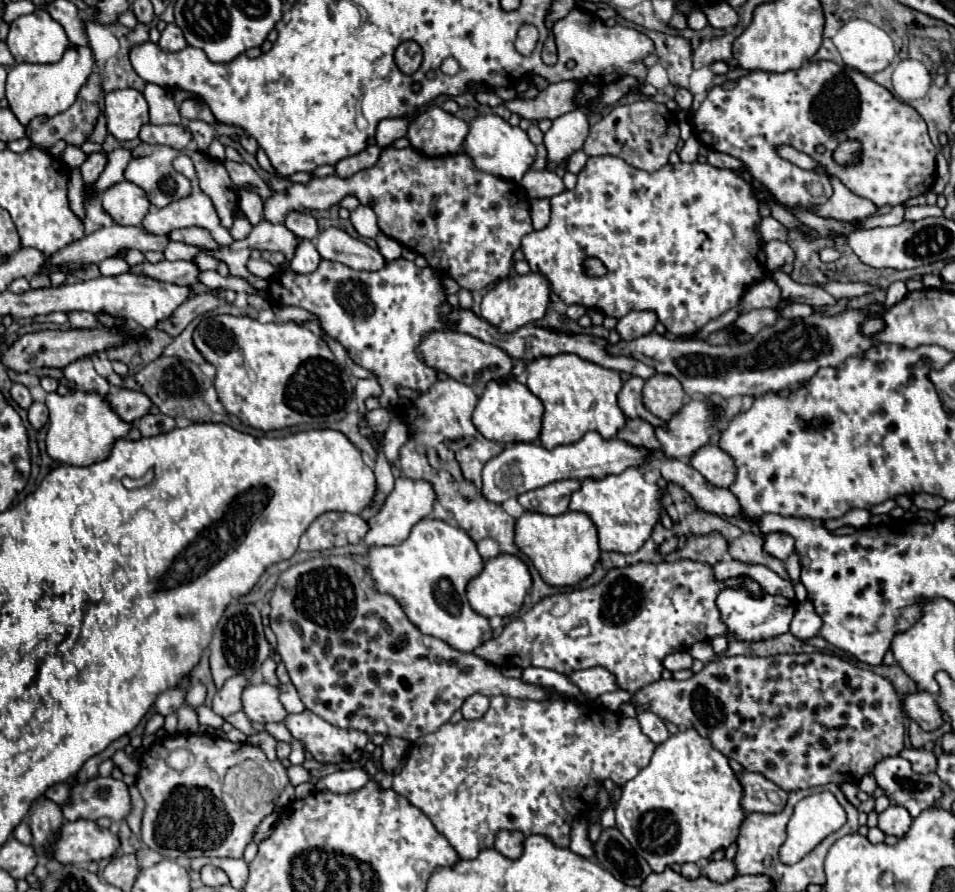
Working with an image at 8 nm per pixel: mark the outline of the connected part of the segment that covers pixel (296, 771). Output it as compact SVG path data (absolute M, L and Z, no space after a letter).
M291 766L289 770L287 770L287 774L289 774L289 780L291 780L291 784L293 786L297 786L297 784L301 784L301 782L311 782L311 772L307 770L307 768L303 768L303 766Z

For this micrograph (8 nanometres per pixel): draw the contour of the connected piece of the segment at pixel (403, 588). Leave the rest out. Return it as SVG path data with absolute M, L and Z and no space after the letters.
M421 520L407 540L397 546L369 548L369 572L379 592L395 596L405 616L429 636L447 642L453 650L473 652L491 638L489 620L477 614L467 600L467 584L483 570L475 542L457 526L441 520Z

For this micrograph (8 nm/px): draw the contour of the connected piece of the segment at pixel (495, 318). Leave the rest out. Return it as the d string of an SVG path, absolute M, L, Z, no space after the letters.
M529 272L525 276L511 274L507 280L497 282L497 286L483 296L481 318L487 320L491 326L495 326L501 334L513 334L517 328L543 318L543 314L549 306L549 292L551 292L551 288L549 288L545 276L539 276L533 272Z

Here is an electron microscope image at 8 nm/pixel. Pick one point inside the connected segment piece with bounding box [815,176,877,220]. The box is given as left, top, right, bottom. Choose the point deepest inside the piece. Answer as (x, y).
(843, 205)

